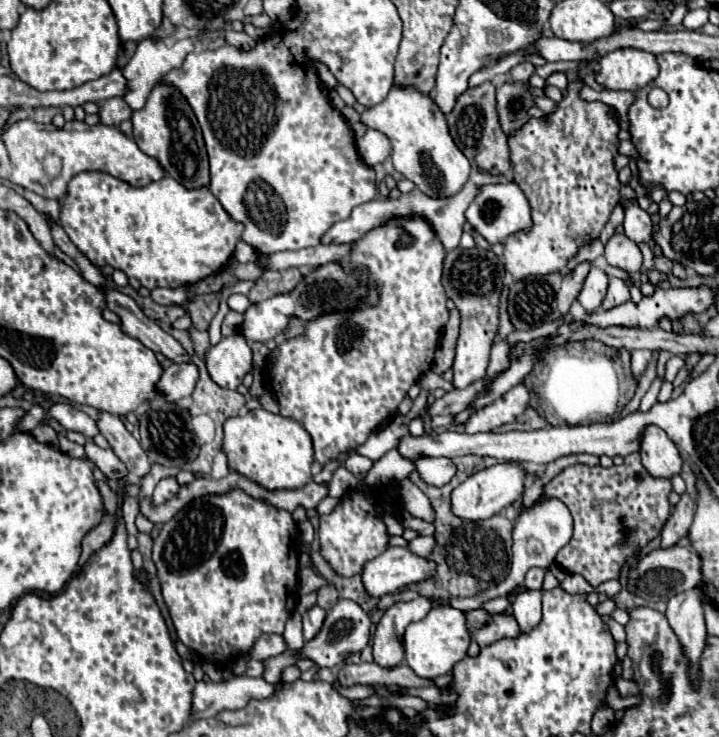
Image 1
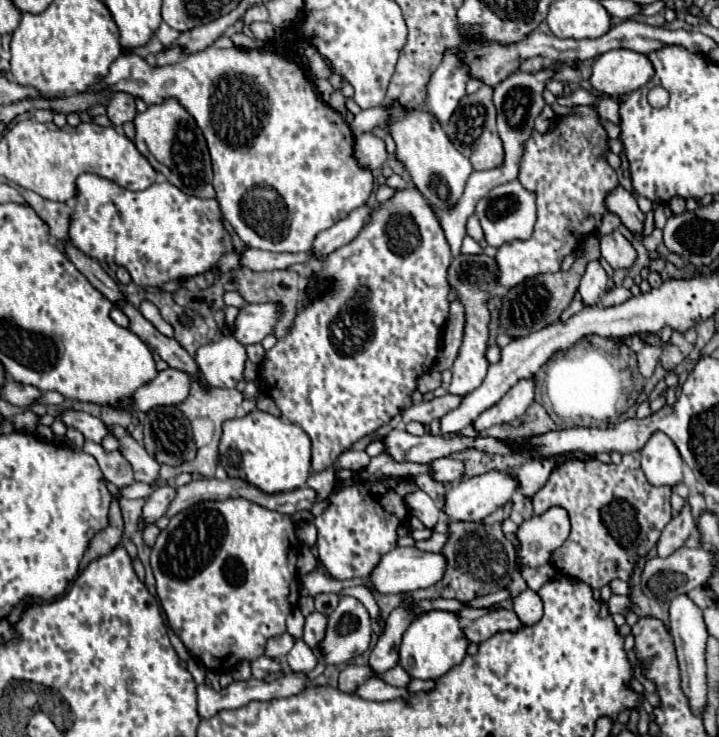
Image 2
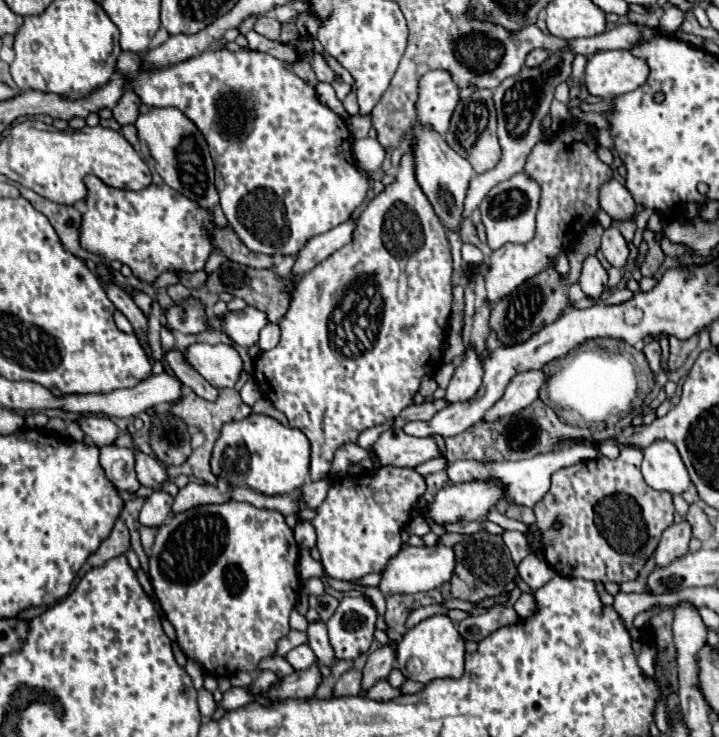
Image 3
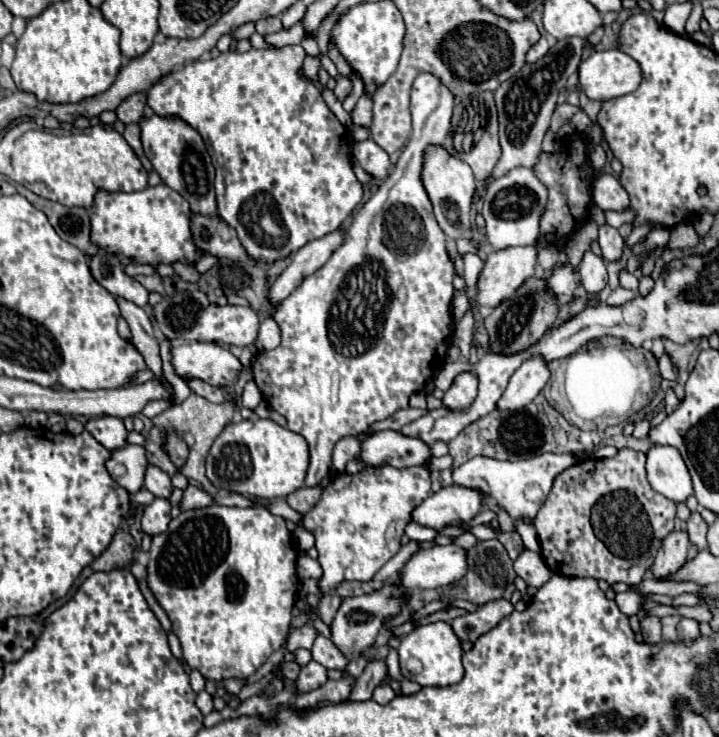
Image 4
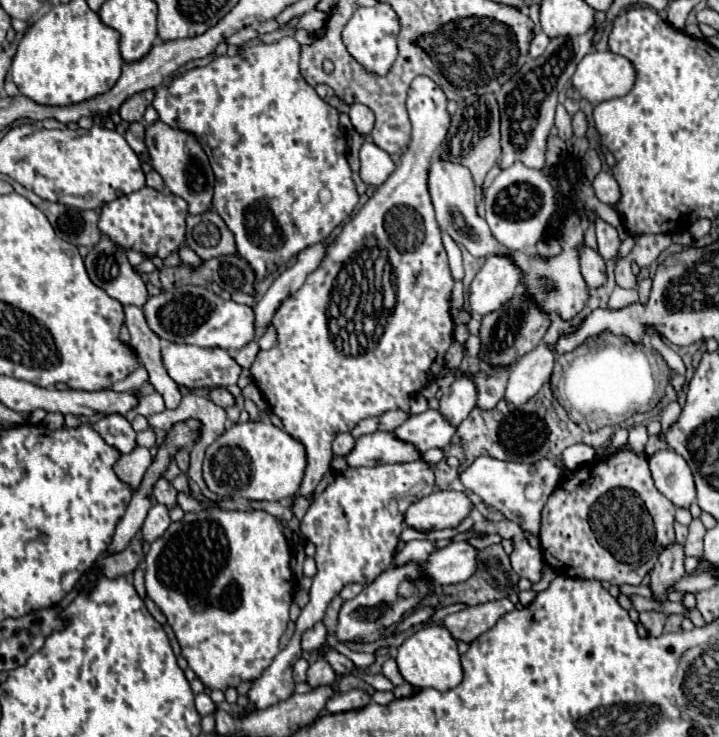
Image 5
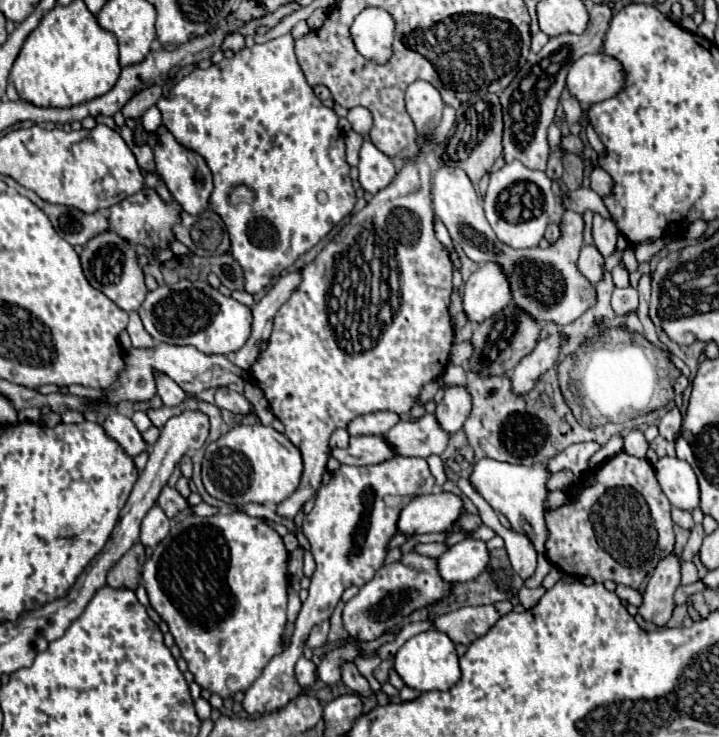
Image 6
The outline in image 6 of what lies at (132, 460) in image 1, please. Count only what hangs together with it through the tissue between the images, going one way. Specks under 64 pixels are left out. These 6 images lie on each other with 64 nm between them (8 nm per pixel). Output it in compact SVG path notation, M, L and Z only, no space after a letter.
M164 486L164 490L160 492L158 506L166 512L168 518L176 518L178 512L182 512L182 510L188 508L186 500L178 494L178 490L176 488L170 488L170 486Z

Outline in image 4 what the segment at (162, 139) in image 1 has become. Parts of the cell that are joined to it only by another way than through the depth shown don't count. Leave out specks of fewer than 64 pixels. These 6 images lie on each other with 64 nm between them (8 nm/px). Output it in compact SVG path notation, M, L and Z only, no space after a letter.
M152 114L150 118L142 118L139 125L145 155L150 158L152 168L160 174L162 182L176 190L182 198L186 198L194 214L218 216L214 192L214 166L200 134L176 116L160 118L158 114Z

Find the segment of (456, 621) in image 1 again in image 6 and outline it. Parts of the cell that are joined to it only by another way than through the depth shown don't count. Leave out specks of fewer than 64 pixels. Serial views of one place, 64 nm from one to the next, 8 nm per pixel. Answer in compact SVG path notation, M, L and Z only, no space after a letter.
M432 628L410 638L394 656L394 668L406 686L420 692L428 690L450 690L460 680L460 666L454 642L440 630Z

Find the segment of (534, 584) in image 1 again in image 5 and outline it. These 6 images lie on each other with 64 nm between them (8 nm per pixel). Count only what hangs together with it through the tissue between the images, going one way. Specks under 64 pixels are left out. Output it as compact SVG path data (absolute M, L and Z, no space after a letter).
M526 540L516 542L514 552L510 554L510 562L520 578L528 578L532 584L542 580L542 572L544 572L542 552L538 548L532 548Z

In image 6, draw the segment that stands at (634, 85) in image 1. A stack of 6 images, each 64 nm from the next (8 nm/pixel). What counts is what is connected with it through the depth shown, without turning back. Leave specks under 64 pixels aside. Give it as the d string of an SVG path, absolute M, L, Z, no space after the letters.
M596 52L576 60L566 82L570 94L582 104L596 104L616 96L626 86L626 72L616 58Z

